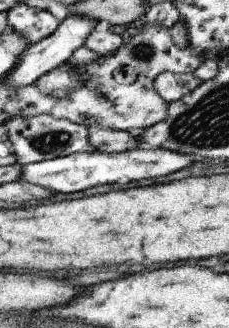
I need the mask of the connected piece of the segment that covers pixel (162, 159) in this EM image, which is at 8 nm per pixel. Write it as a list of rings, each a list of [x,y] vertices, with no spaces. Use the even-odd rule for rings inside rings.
[[[140,146],[121,154],[107,154],[93,150],[88,153],[70,154],[48,161],[23,165],[21,178],[18,180],[25,180],[29,184],[48,188],[56,194],[73,194],[73,192],[79,192],[79,190],[85,190],[85,188],[99,184],[127,184],[127,182],[135,180],[139,182],[143,179],[163,178],[191,166],[196,160],[197,158],[193,155],[163,148],[143,149]]]

